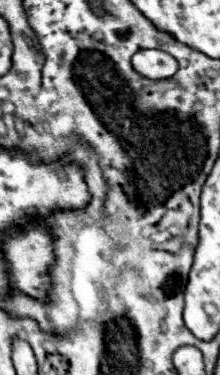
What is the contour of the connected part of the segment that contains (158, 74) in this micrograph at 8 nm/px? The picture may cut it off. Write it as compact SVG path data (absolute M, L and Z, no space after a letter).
M140 50L132 58L132 66L146 78L170 78L178 70L178 62L164 50Z

